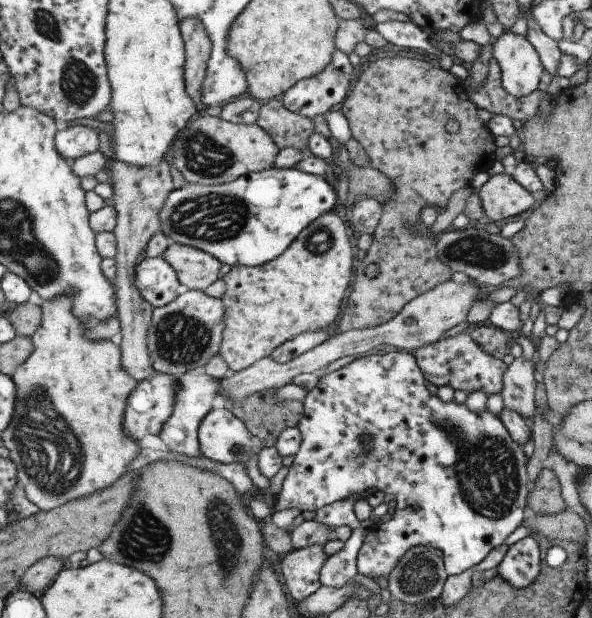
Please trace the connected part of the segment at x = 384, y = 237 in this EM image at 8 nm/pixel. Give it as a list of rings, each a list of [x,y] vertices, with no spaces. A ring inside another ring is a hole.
[[[391,57],[391,59],[380,58],[371,62],[367,70],[359,76],[357,83],[355,83],[355,88],[351,91],[340,109],[350,122],[350,127],[353,133],[352,137],[361,144],[364,151],[369,155],[372,164],[371,166],[378,171],[381,171],[389,181],[391,181],[393,188],[396,189],[393,197],[391,197],[385,204],[384,217],[382,218],[380,225],[377,227],[377,230],[374,232],[374,243],[371,250],[366,253],[366,258],[357,263],[358,275],[355,275],[354,291],[351,291],[347,306],[343,307],[341,319],[336,325],[336,328],[342,331],[351,329],[371,329],[379,327],[381,324],[391,322],[391,319],[394,319],[409,302],[414,301],[419,295],[433,290],[436,286],[439,286],[450,279],[455,279],[455,275],[452,275],[453,272],[451,272],[451,269],[441,263],[438,256],[435,256],[435,243],[439,234],[431,235],[431,233],[428,232],[429,227],[423,226],[420,223],[419,213],[425,206],[432,206],[439,211],[445,209],[446,202],[449,200],[450,196],[458,189],[469,187],[476,172],[488,172],[488,167],[495,161],[494,151],[496,147],[494,146],[494,137],[490,134],[484,123],[478,119],[476,115],[476,106],[466,95],[463,81],[455,79],[455,77],[453,77],[451,73],[448,73],[448,71],[437,69],[437,67],[429,65],[429,63],[419,61],[419,59],[413,59],[413,57]],[[448,117],[452,117],[459,123],[459,131],[457,131],[457,134],[455,135],[450,135],[445,131],[444,125]],[[371,264],[378,266],[380,270],[379,275],[375,278],[369,277],[367,271],[365,271],[367,266]]]

